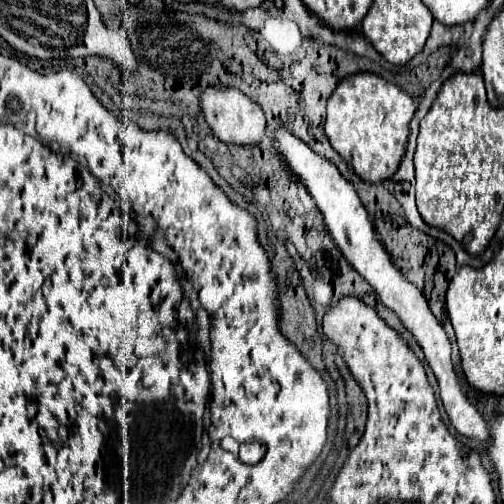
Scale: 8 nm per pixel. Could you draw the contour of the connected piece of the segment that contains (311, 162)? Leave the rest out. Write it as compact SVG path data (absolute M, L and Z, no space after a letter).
M285 128L275 130L275 138L277 138L277 150L281 152L281 156L287 158L291 174L295 178L301 178L301 182L307 186L313 200L317 202L319 210L323 212L329 234L335 240L335 244L341 248L341 254L373 286L379 300L399 316L401 324L413 334L413 338L417 340L417 344L425 352L425 360L429 362L429 366L435 372L437 382L439 382L441 402L443 402L455 430L467 438L477 438L481 442L489 440L491 430L489 430L487 420L483 418L483 414L475 406L471 406L471 402L461 392L461 386L457 382L457 374L455 374L453 362L451 362L451 342L449 342L443 326L431 314L429 304L427 304L425 296L419 292L419 288L413 286L411 282L407 282L405 276L393 266L389 254L385 252L383 244L375 236L373 224L371 224L361 200L357 198L353 184L347 182L331 162L327 162L325 158L315 154L305 142L295 138L289 130L285 130Z

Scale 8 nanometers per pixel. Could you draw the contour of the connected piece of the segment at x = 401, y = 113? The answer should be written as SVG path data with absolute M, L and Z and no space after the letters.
M355 74L333 90L327 102L325 134L361 180L383 182L393 178L399 168L415 110L413 98L393 82L387 82L377 74Z

